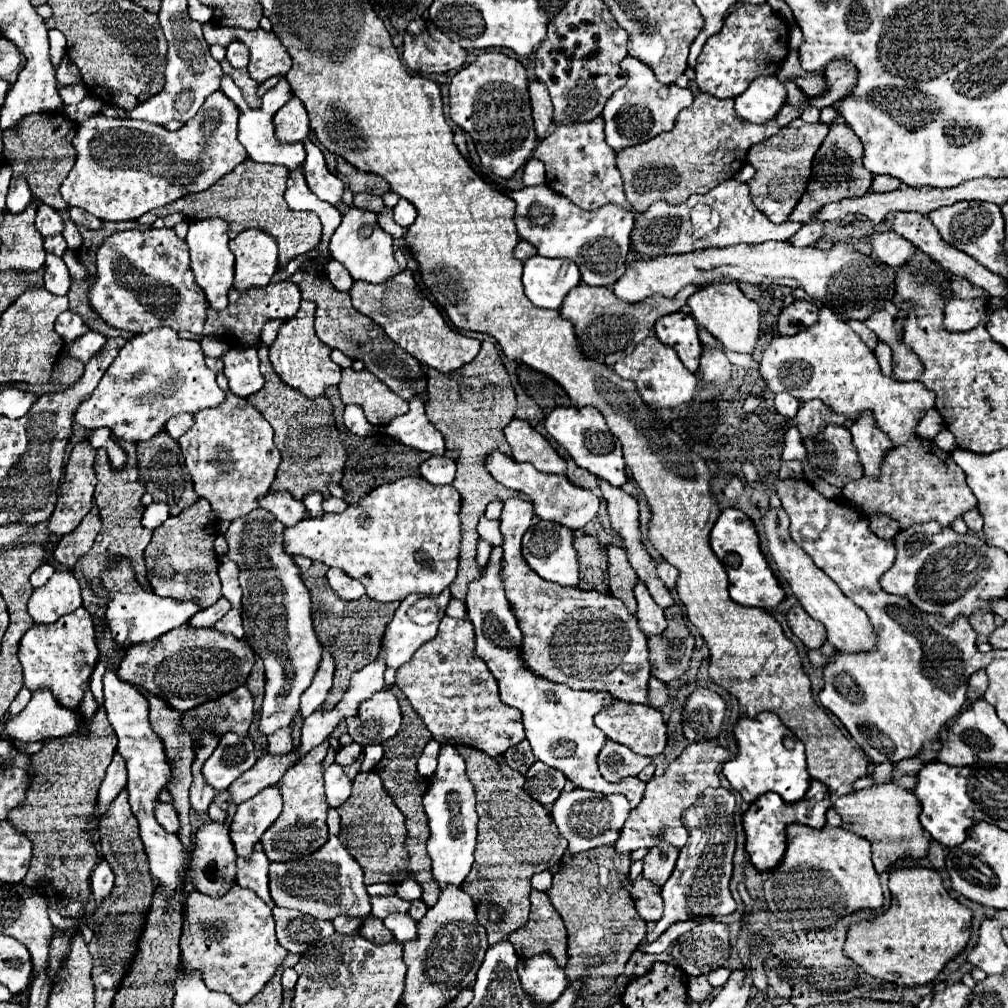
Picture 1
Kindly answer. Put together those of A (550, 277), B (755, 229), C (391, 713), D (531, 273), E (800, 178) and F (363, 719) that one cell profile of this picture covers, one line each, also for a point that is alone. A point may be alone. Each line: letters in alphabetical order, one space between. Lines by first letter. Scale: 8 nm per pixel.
A D
B
C F
E

